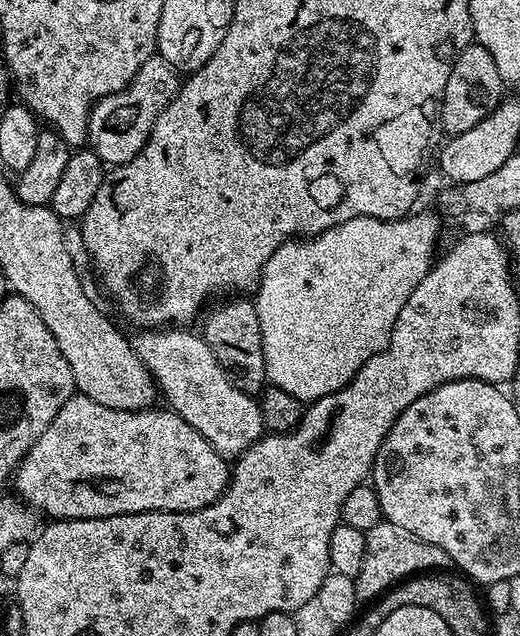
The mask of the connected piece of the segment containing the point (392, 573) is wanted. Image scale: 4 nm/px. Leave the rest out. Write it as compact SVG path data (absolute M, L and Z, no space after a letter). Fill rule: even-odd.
M382 520L365 534L366 550L362 559L361 570L355 577L357 596L361 602L378 599L395 584L414 575L439 572L448 569L452 563L449 554L433 543L427 543L409 534L401 526L393 526L388 520ZM447 567L447 568L445 568Z

